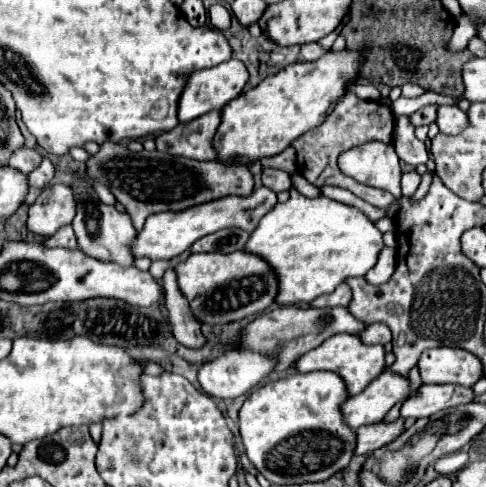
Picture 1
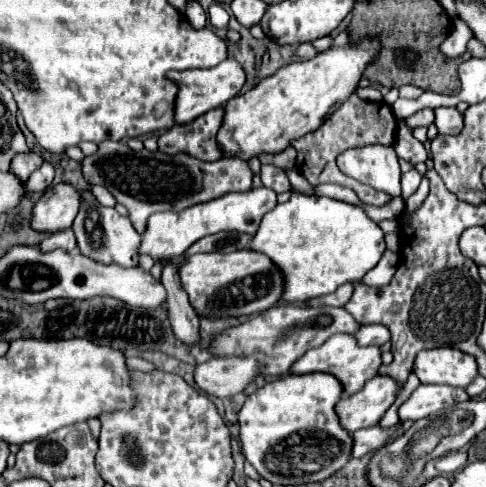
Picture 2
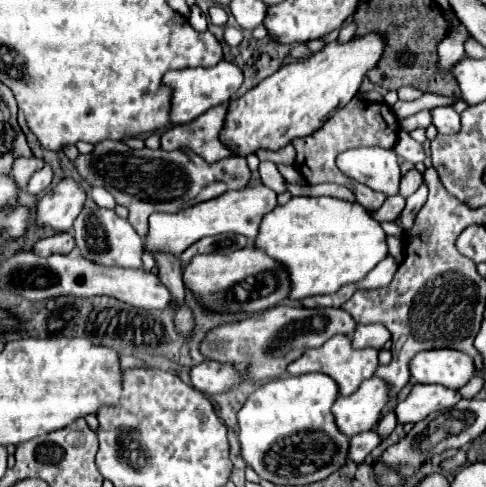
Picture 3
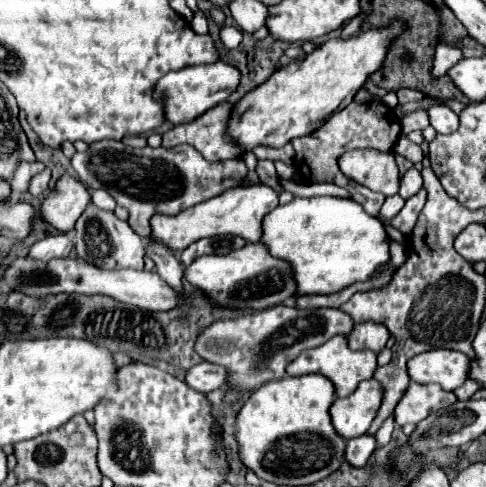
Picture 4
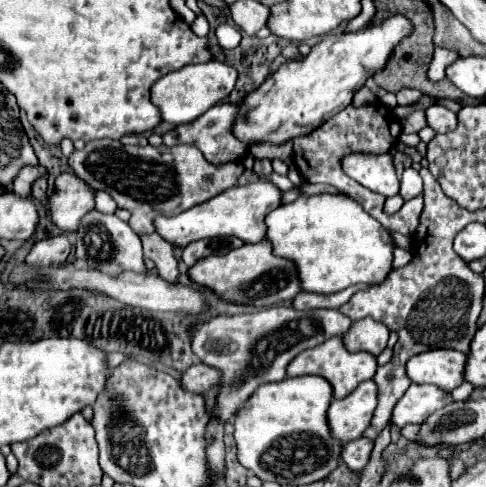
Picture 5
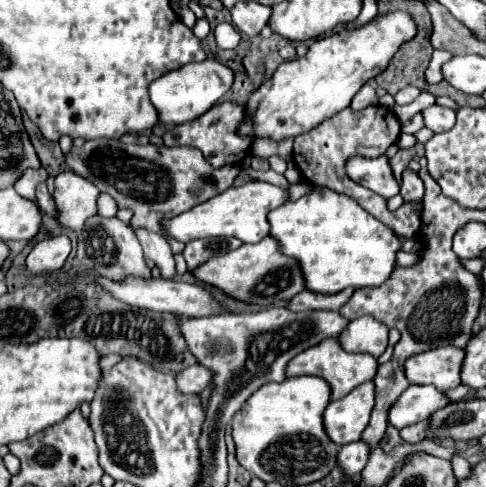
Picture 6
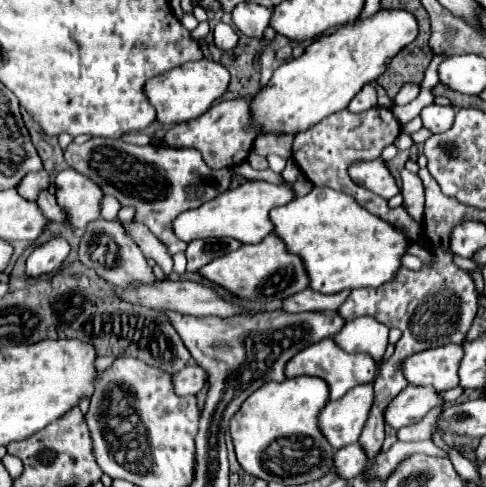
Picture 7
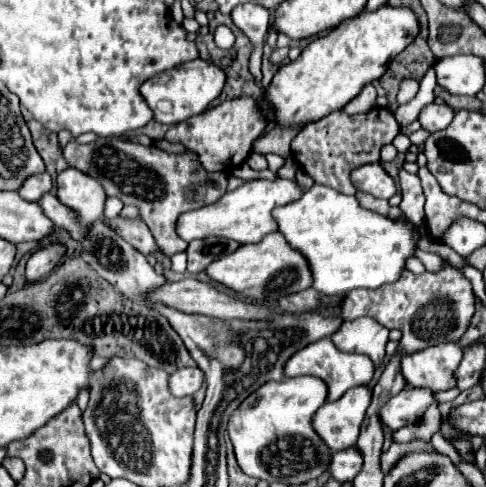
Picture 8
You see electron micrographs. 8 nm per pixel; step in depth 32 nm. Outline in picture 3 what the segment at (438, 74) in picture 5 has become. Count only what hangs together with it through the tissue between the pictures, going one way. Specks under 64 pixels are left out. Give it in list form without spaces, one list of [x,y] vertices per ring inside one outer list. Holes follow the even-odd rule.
[[[460,22],[455,24],[453,32],[440,42],[438,56],[440,56],[440,68],[448,68],[456,64],[460,58],[464,58],[464,44],[470,38],[470,32]]]

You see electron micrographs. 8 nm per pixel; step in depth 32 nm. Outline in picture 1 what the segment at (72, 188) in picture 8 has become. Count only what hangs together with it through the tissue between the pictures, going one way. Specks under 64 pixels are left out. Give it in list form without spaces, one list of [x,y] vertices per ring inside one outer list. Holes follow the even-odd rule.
[[[64,184],[46,186],[34,204],[28,208],[26,226],[40,236],[52,236],[60,226],[70,224],[76,214],[76,202],[72,190]]]

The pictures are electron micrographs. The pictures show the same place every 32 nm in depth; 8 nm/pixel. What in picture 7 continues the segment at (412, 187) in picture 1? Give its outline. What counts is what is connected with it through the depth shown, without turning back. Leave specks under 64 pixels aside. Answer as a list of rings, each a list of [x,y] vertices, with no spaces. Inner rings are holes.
[[[402,170],[402,188],[400,194],[404,196],[404,206],[410,212],[410,216],[418,222],[422,222],[422,210],[424,210],[424,186],[418,174],[412,174],[408,170]]]

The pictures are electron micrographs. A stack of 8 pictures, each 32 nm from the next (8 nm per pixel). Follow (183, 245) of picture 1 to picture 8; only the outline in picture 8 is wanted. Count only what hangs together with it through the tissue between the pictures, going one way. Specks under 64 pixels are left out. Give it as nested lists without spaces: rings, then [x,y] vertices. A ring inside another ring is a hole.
[[[278,178],[274,182],[250,180],[250,182],[244,182],[240,188],[226,192],[214,204],[208,204],[192,212],[184,212],[176,222],[176,234],[186,242],[192,242],[196,238],[208,238],[208,236],[230,238],[230,240],[236,240],[238,244],[260,242],[266,234],[276,230],[276,222],[272,220],[272,214],[270,214],[272,208],[294,202],[300,196],[302,192],[292,180],[284,180],[284,178]]]

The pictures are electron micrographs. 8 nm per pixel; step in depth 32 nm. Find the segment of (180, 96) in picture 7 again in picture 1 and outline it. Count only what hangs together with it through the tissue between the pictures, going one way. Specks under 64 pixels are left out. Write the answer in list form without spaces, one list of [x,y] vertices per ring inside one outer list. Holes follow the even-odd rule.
[[[232,58],[228,62],[222,62],[214,68],[208,68],[208,70],[200,70],[200,72],[194,72],[190,78],[188,78],[188,84],[180,96],[180,104],[178,104],[178,118],[180,122],[190,122],[194,118],[200,118],[202,114],[208,114],[212,110],[222,110],[230,100],[234,100],[236,96],[242,94],[242,88],[246,86],[250,74],[246,70],[246,66]]]

